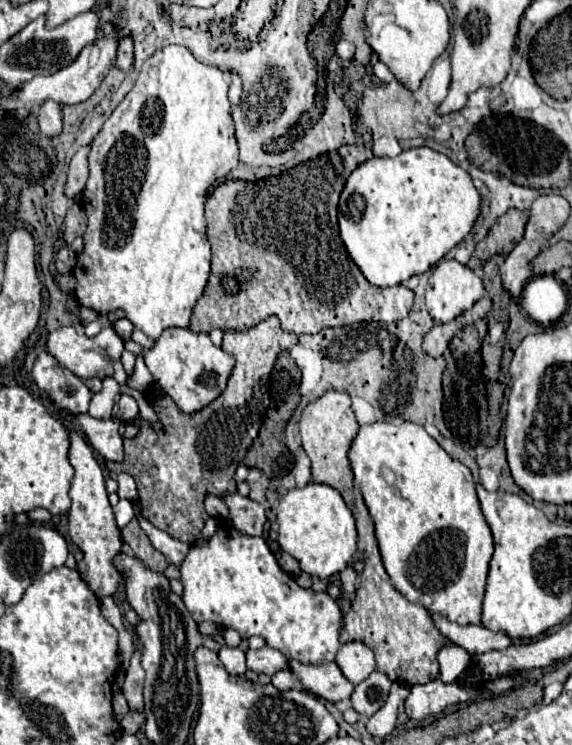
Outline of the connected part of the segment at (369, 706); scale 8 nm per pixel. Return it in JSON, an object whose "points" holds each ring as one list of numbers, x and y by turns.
{"points":[[372,672,364,682,360,682,352,694,352,706,362,718,376,714,388,700,392,680,386,674]]}

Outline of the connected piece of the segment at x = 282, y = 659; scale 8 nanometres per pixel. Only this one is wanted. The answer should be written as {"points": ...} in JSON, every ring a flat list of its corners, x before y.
{"points":[[268,646,260,648,260,650,248,650,246,654,248,660,248,668,254,672,264,672,268,676,280,672,280,670,290,670,288,658,284,654,280,654,278,650,272,650]]}

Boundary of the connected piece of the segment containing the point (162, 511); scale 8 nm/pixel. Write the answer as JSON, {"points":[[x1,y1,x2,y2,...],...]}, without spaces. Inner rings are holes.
{"points":[[276,316,266,318,248,332,228,330,224,334,222,348,232,352,236,358,228,388,218,400,196,414,180,412,170,396,154,388,154,410,164,424,164,432,154,432,152,426,138,416,136,420,140,424,140,434,136,438,124,440,124,462,108,462,108,470,124,470,132,474,138,484,144,516,156,528,192,544,210,518,204,510,204,494,224,496,228,492,236,492,234,472,244,460,252,440,258,436,262,418,268,410,268,406,264,406,264,402,268,402,266,378,270,378,278,354,296,346,296,342,298,336,284,332]]}

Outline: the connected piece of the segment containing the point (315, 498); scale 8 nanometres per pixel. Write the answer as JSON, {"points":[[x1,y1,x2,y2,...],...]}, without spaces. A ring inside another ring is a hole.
{"points":[[310,482,304,488,292,488,280,500,278,526,280,548,296,558,306,574,318,576,320,580,328,580,332,574,342,572,356,552,354,516,340,498,340,492,326,484]]}

